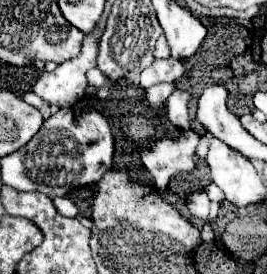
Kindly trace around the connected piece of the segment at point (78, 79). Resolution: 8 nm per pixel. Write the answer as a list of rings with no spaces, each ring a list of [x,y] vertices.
[[[97,32],[87,34],[79,56],[75,60],[59,64],[53,72],[43,72],[37,84],[33,86],[33,92],[59,108],[63,106],[69,108],[77,100],[81,100],[85,94],[85,88],[89,86],[85,72],[97,66],[99,40],[101,40],[101,34]]]

